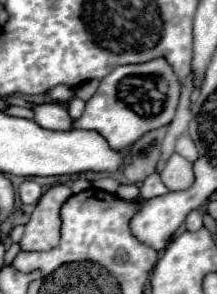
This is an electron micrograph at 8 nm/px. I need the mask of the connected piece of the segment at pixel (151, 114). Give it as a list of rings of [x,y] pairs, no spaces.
[[[155,58],[145,64],[117,66],[111,74],[107,74],[107,78],[101,80],[99,90],[87,100],[83,116],[73,120],[71,128],[95,130],[107,140],[111,150],[123,152],[145,132],[165,126],[173,120],[179,92],[181,88],[177,76],[163,58]]]

